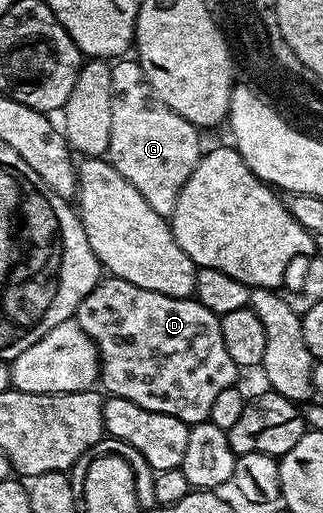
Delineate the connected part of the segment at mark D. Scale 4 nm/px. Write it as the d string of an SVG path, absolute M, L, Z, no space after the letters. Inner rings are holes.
M107 276L81 300L73 318L99 350L102 389L112 398L133 400L133 404L149 412L177 416L177 420L188 424L206 422L217 395L240 381L241 367L229 356L222 339L220 315L202 306L194 297L165 296L149 288L137 288L137 284L129 284L129 280Z

